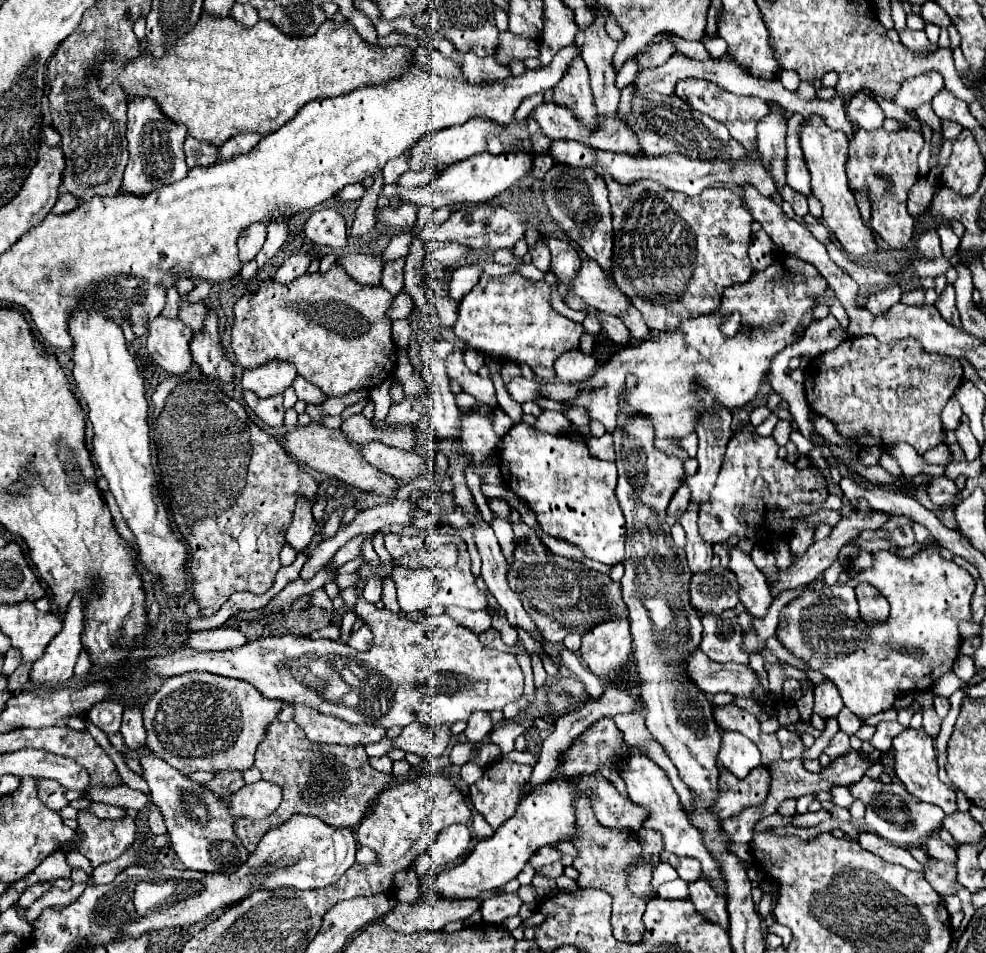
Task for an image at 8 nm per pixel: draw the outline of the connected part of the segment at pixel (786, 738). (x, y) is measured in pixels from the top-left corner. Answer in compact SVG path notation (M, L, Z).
M782 727L782 729L778 731L778 737L780 737L780 743L782 743L782 758L786 759L786 761L790 761L790 759L800 759L802 753L806 751L806 747L804 747L802 741L800 741L800 737L794 735L794 733L790 733L788 729Z

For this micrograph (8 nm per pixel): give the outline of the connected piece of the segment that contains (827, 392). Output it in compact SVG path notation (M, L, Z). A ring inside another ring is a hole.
M852 337L824 353L814 367L814 385L806 393L810 409L828 417L844 439L870 433L880 445L908 443L918 455L944 443L940 413L962 383L960 361L928 355L912 339L884 345L876 337Z

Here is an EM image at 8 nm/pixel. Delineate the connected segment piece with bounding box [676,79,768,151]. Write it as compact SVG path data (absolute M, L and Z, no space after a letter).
M682 79L682 81L678 81L676 95L680 99L688 101L694 111L702 111L702 113L710 115L714 121L720 121L722 125L726 125L730 129L732 139L736 139L746 151L756 149L756 125L768 113L766 101L762 101L758 97L732 95L726 89L722 89L716 83L706 81L706 79Z

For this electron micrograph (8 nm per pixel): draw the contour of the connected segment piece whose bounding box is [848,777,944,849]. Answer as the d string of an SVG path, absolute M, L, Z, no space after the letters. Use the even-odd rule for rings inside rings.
M864 777L858 783L852 783L850 793L854 799L860 799L866 805L866 825L880 835L882 839L898 845L898 847L906 847L906 845L918 845L924 849L926 837L932 833L938 833L942 819L944 819L944 811L936 805L930 803L922 803L916 801L902 783L890 783L884 785L878 779L870 779Z

